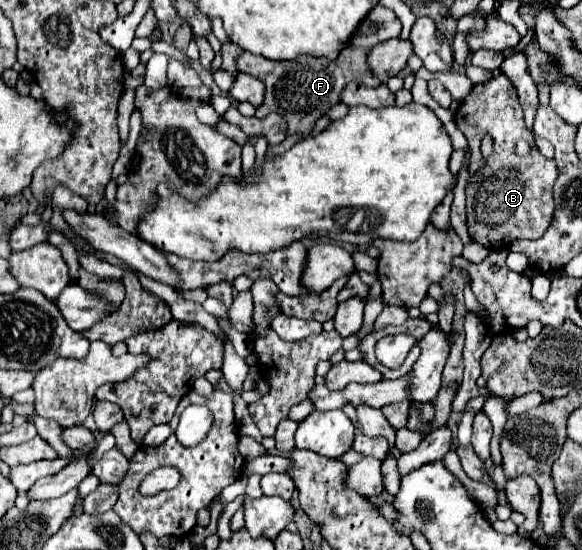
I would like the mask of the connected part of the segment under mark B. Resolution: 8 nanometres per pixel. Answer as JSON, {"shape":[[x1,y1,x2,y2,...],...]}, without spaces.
{"shape":[[496,73,486,83,474,85,472,93,460,103,454,119,470,145,470,173,476,173,482,167,482,135,490,133,496,143,494,155,484,165,482,179,466,185,470,237,488,249,502,249,514,239,538,239,544,235,554,217,556,205,552,187,558,171,556,163,538,151,532,131,528,131,524,123,524,111,510,79,504,73]]}

